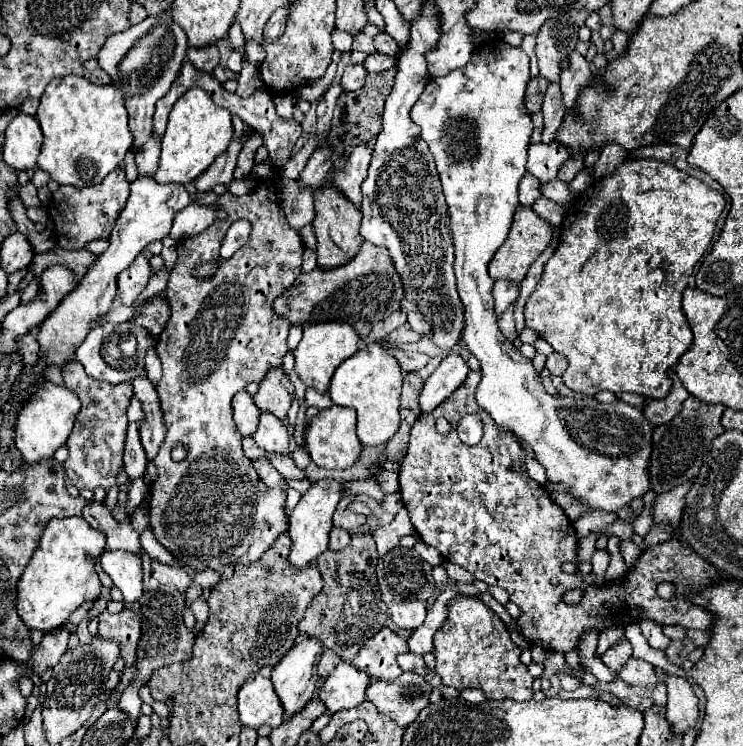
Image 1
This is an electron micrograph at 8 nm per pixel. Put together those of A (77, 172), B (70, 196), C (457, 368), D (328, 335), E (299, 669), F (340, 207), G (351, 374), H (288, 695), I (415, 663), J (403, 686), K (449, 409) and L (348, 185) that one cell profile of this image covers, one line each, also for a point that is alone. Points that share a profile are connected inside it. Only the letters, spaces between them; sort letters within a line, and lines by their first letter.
A
B
C
D
E H
F
G
I
J
K
L

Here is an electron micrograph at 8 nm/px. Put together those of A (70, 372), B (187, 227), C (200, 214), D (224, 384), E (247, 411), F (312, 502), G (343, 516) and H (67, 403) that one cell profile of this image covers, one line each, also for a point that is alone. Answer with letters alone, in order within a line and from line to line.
A
B C
D
E
F
G
H

